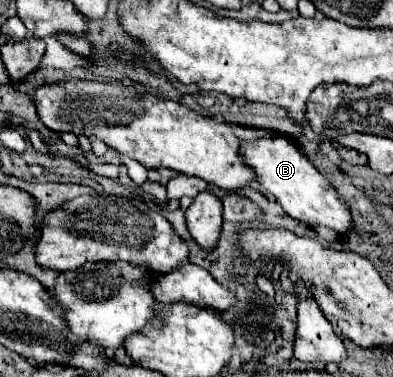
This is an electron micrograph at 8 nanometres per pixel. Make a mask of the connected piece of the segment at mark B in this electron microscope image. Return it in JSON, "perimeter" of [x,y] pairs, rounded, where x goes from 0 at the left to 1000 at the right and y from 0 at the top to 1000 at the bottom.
{"perimeter":[[[687,358],[651,374],[616,374],[611,401],[621,432],[651,454],[651,480],[718,544],[718,554],[779,592],[779,597],[819,597],[850,607],[865,623],[901,613],[901,581],[891,549],[875,528],[860,523],[855,496],[789,432],[789,422],[758,401],[758,390],[733,374],[723,358]]]}

